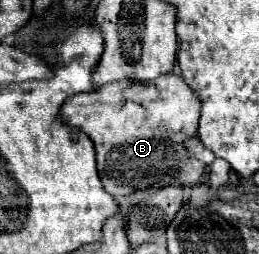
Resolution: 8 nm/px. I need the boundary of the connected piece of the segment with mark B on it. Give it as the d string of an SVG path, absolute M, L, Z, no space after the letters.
M163 74L151 82L119 80L103 84L95 92L75 94L65 100L61 116L69 126L83 130L93 140L105 192L123 198L151 188L171 172L175 172L173 180L185 182L185 186L201 184L205 164L185 148L185 142L197 136L199 110L199 94L181 76Z

